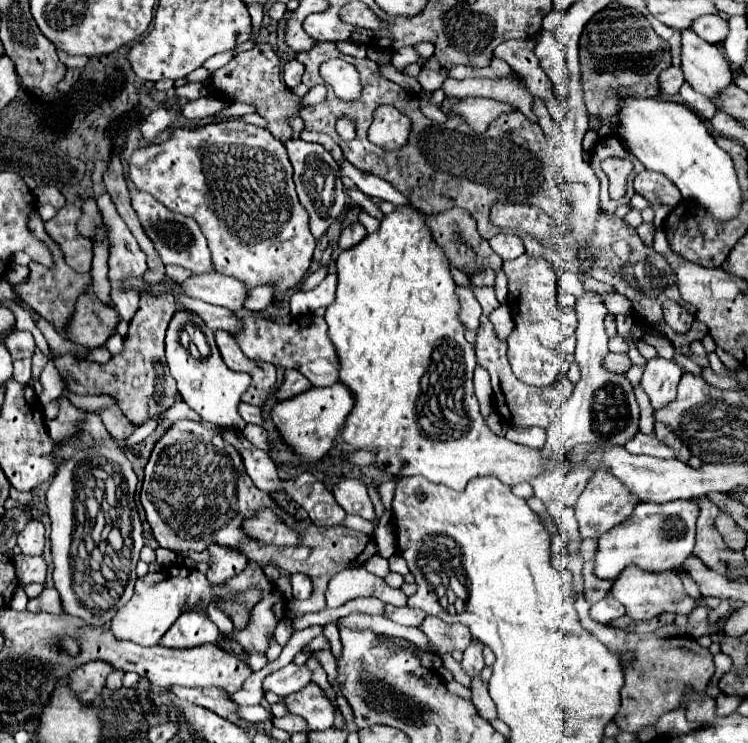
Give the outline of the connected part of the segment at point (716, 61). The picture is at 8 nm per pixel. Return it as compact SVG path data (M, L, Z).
M684 29L682 33L682 71L684 79L694 87L694 91L716 97L722 89L732 83L732 67L716 45L700 39L694 31Z

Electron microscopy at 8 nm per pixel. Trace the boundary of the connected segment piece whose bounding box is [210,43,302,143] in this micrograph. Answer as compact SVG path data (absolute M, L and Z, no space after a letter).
M256 43L252 49L238 53L228 65L214 71L210 75L210 89L222 99L232 103L246 103L256 109L258 115L266 119L266 129L274 133L274 137L282 143L292 139L290 119L300 115L300 101L302 97L294 95L282 81L280 81L280 57L270 43Z

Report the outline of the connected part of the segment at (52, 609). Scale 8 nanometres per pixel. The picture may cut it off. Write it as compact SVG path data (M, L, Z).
M44 587L44 591L36 599L28 601L28 609L40 609L44 613L56 613L56 615L62 613L58 591L54 587Z

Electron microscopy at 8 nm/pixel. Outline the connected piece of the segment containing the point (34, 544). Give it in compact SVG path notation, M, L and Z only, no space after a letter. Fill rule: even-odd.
M30 519L24 531L18 535L18 547L24 555L42 555L44 549L44 525L36 519Z

